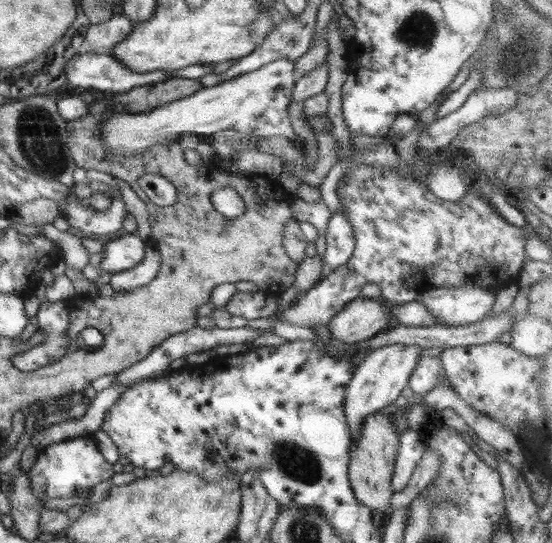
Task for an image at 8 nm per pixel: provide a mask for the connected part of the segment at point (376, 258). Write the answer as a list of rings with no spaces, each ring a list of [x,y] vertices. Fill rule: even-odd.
[[[377,163],[371,166],[351,165],[348,173],[338,183],[336,193],[342,210],[351,222],[355,249],[346,264],[325,273],[318,283],[301,293],[294,302],[280,307],[274,315],[278,320],[284,320],[284,323],[310,329],[318,325],[327,326],[330,319],[345,304],[356,299],[363,286],[370,283],[380,287],[380,299],[389,305],[412,302],[432,287],[466,284],[497,292],[501,286],[518,283],[522,268],[531,260],[526,255],[524,245],[528,237],[536,235],[532,226],[516,227],[508,223],[489,200],[474,196],[472,192],[468,192],[458,202],[448,202],[434,196],[412,176],[403,178],[396,169]]]

